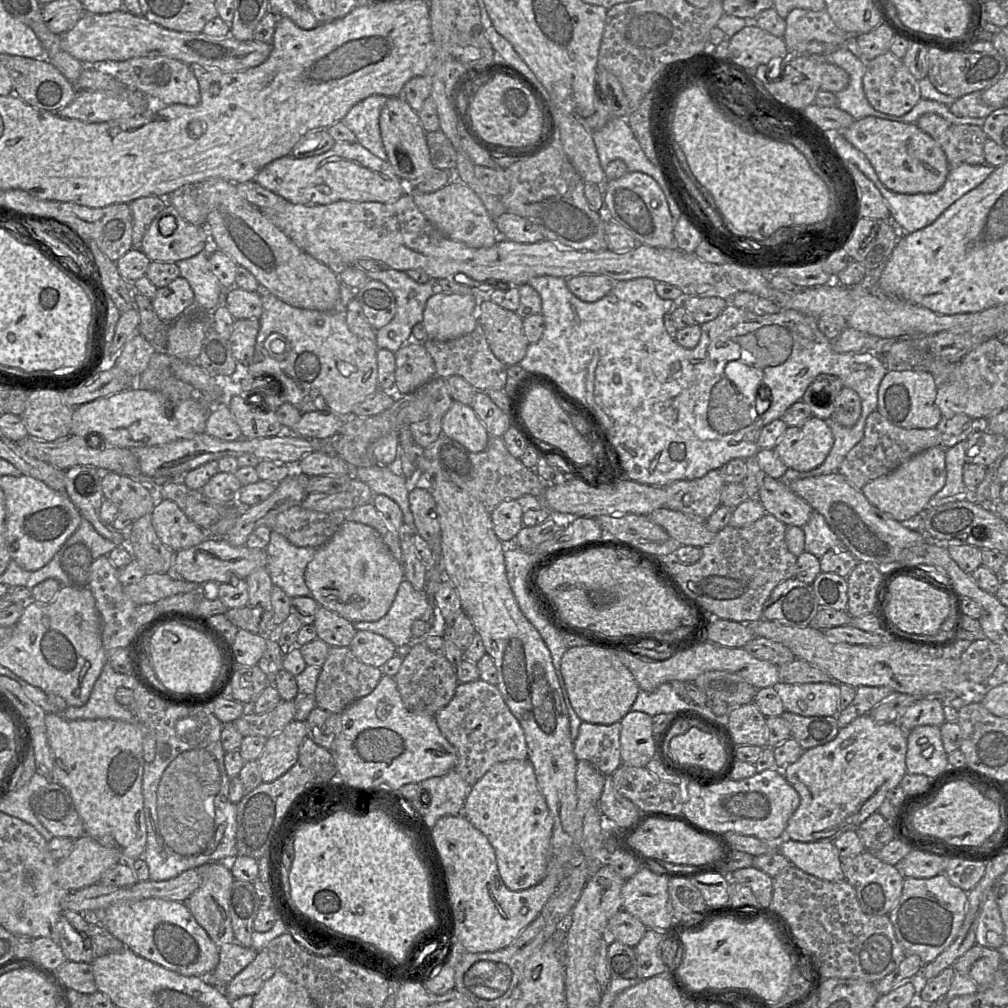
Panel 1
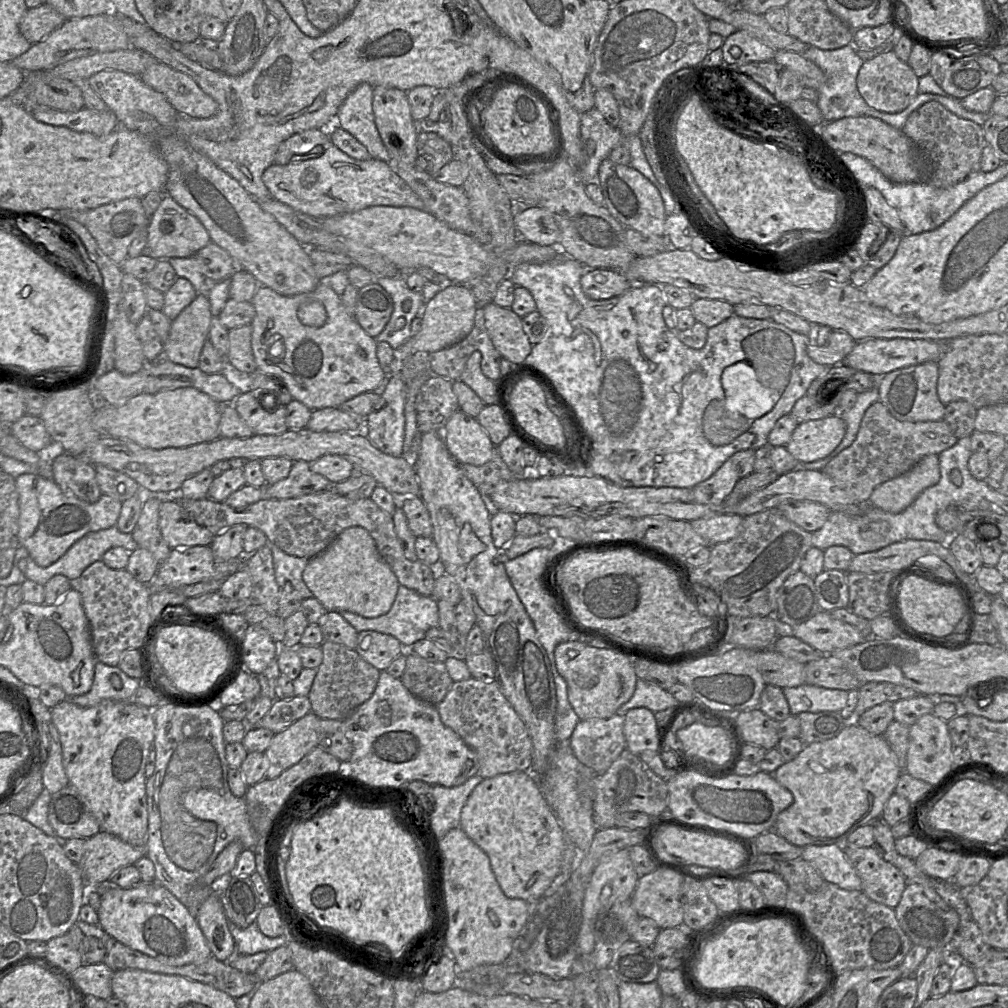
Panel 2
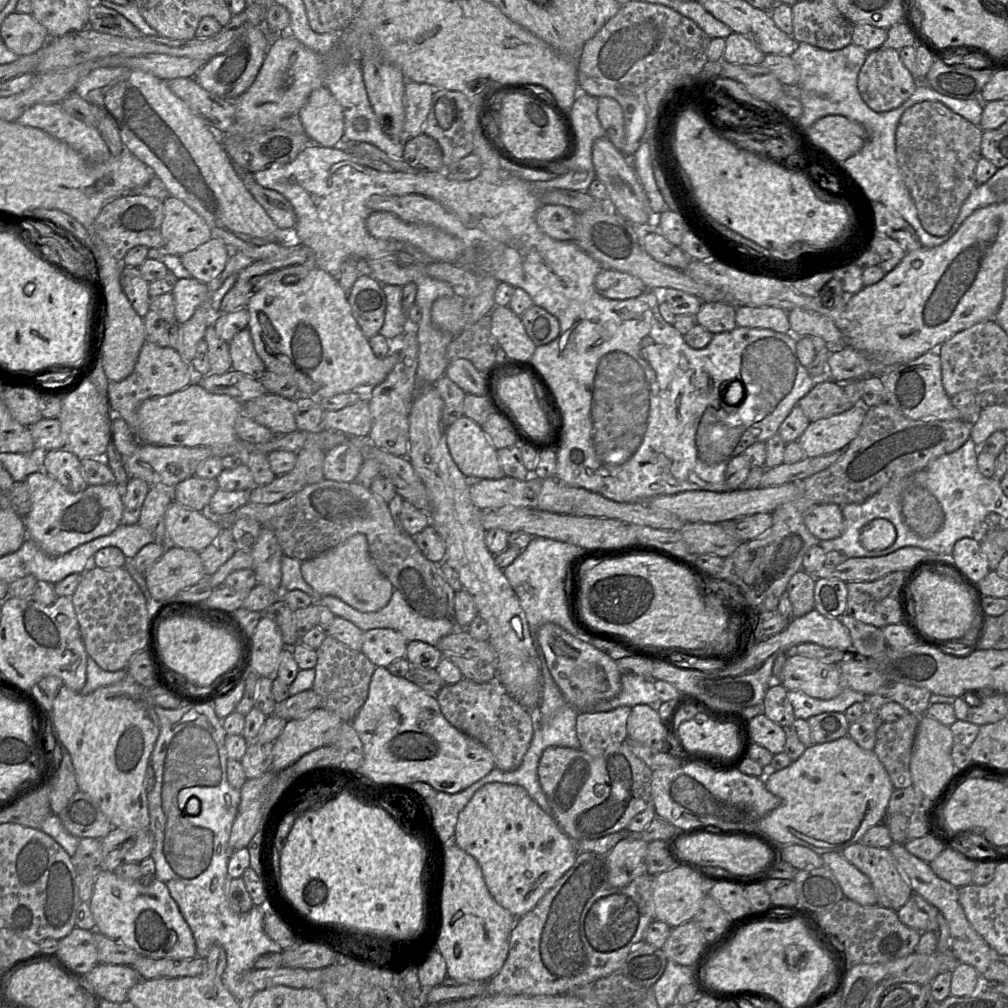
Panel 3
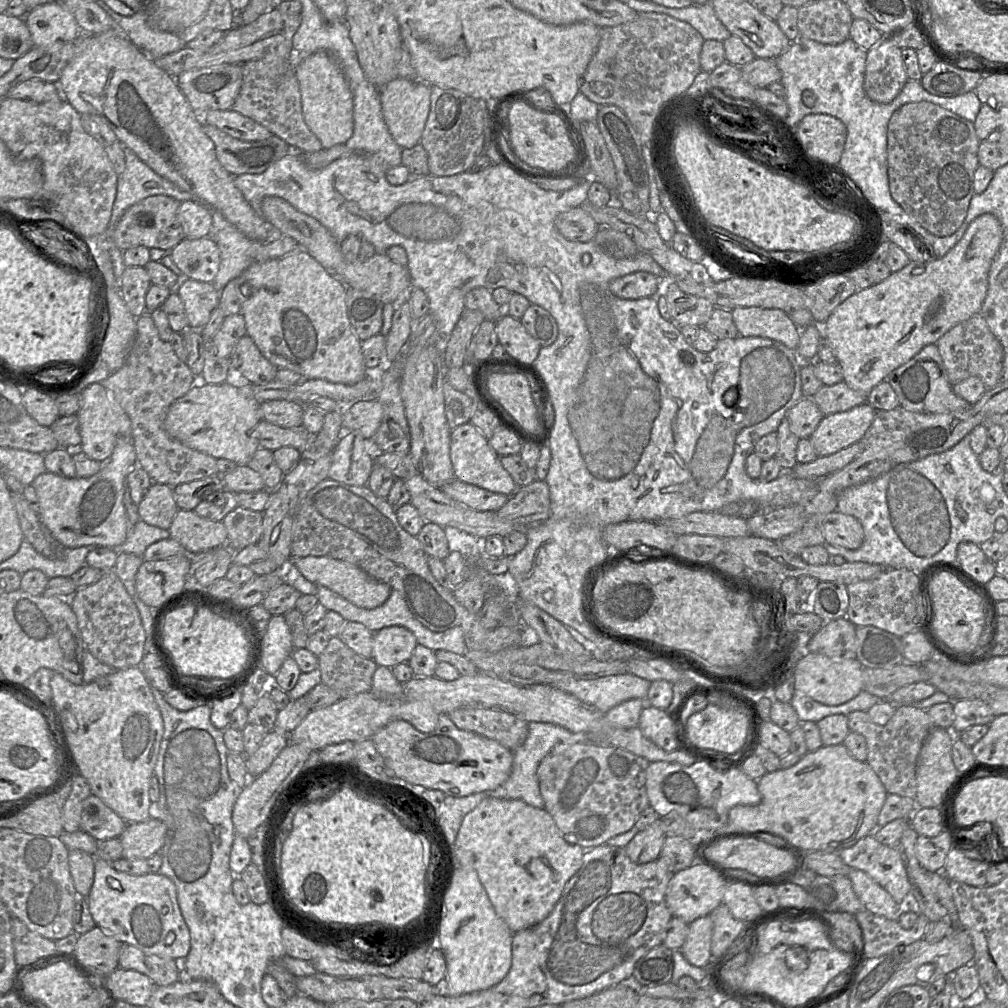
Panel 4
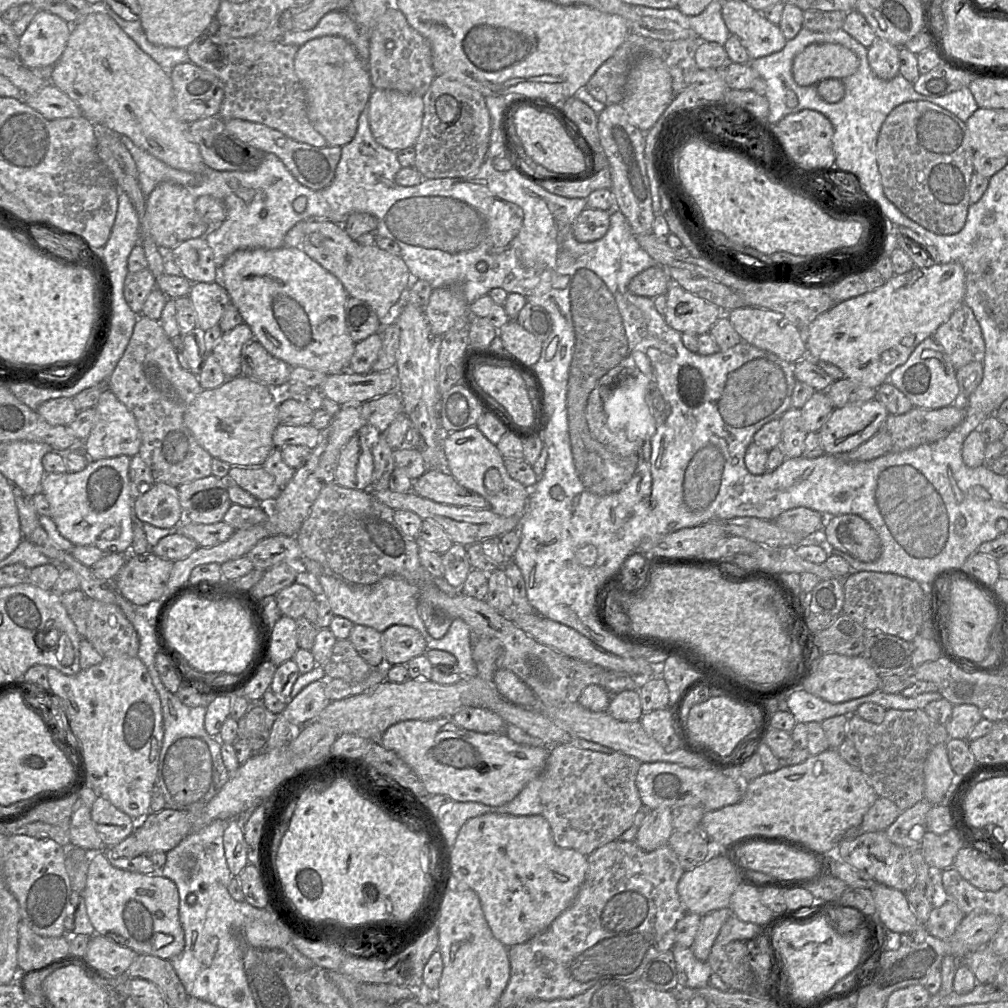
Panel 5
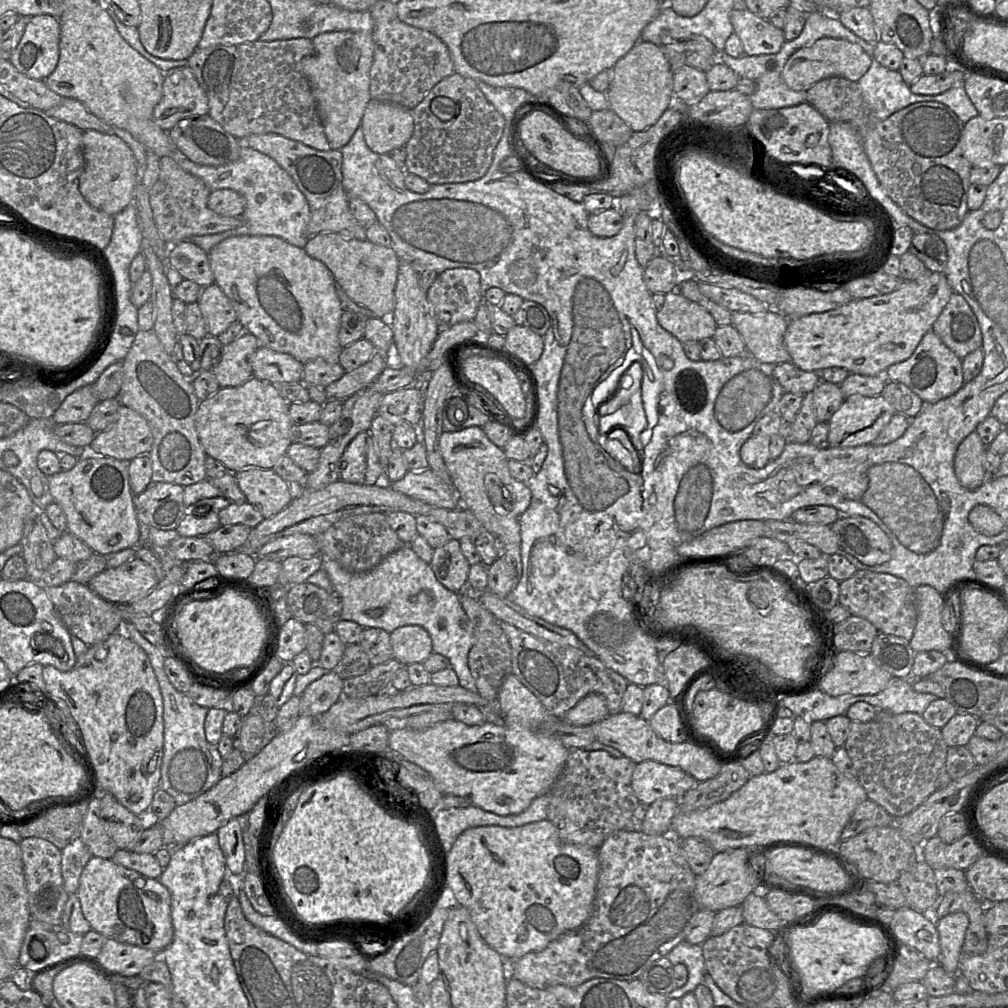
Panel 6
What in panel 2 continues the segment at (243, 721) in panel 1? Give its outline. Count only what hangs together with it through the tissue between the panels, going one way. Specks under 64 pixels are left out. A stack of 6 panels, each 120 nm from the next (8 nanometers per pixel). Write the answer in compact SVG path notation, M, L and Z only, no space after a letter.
M294 696L290 699L274 699L273 705L266 715L255 725L248 727L263 727L276 734L291 726L294 722L311 712L311 710L312 706L308 696Z

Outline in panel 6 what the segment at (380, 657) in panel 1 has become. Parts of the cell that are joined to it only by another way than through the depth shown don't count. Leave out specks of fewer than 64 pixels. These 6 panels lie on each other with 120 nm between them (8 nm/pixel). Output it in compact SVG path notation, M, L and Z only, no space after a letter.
M406 625L390 633L393 658L402 665L423 663L433 652L428 632L418 625Z

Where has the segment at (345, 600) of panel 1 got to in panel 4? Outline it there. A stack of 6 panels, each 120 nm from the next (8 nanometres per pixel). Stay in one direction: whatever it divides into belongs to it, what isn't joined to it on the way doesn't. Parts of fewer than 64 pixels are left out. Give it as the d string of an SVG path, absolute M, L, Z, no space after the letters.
M306 556L292 560L308 581L330 589L360 608L374 609L381 606L389 598L392 591L390 586L372 578L359 567L349 562L326 556Z

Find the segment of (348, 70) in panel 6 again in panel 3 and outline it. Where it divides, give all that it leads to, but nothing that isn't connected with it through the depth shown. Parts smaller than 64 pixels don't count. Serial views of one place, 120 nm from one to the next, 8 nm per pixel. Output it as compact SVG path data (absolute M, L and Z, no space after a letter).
M325 85L311 92L299 116L313 144L331 148L343 142L343 110Z

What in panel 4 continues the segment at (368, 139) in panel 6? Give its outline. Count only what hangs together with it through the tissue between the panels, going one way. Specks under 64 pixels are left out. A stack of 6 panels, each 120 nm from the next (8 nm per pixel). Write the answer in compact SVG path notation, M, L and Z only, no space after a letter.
M397 78L379 89L384 121L395 142L409 149L420 142L430 112L431 86L423 81Z

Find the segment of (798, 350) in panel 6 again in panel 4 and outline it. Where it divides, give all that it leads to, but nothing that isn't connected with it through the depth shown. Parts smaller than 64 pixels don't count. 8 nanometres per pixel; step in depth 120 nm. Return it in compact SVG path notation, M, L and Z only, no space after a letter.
M982 214L968 226L963 237L943 257L928 262L913 262L891 273L885 280L866 289L858 289L839 304L822 326L822 337L831 347L843 371L843 380L853 390L869 393L873 387L912 359L926 345L937 340L958 323L980 313L988 289L988 274L1003 240L998 219Z

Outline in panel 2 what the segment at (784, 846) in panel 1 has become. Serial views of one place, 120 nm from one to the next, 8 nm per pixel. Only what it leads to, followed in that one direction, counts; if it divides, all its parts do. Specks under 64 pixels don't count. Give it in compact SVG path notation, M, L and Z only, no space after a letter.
M807 845L802 848L801 857L813 864L825 881L842 889L861 890L861 879L846 857L842 845Z

